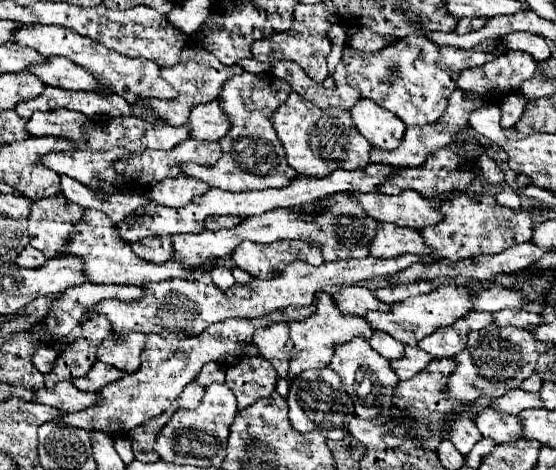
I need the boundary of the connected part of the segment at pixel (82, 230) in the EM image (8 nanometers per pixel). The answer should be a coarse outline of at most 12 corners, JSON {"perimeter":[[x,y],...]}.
{"perimeter":[[86,210],[66,256],[84,258],[94,284],[162,282],[210,272],[138,258],[104,212]]}

